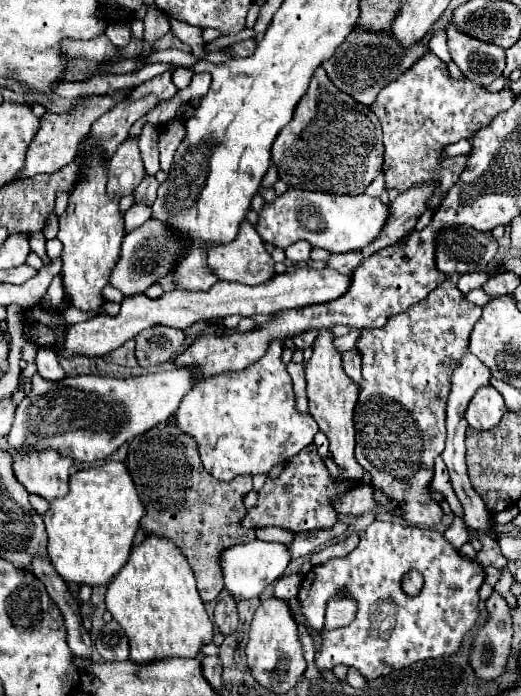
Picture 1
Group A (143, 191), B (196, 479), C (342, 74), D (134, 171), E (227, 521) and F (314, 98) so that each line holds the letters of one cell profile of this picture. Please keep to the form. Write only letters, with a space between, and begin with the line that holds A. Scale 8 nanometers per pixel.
A
B E
C
D
F

